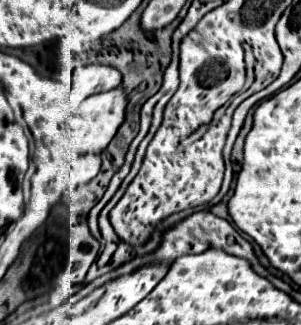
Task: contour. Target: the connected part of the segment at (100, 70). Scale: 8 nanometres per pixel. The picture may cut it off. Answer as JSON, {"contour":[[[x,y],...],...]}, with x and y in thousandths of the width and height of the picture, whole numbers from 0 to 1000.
{"contour":[[[306,197],[306,203],[272,203],[246,215],[233,283],[259,314],[272,314],[279,302],[319,283],[359,283],[372,271],[392,271],[399,252],[405,252],[405,234],[385,209]]]}

